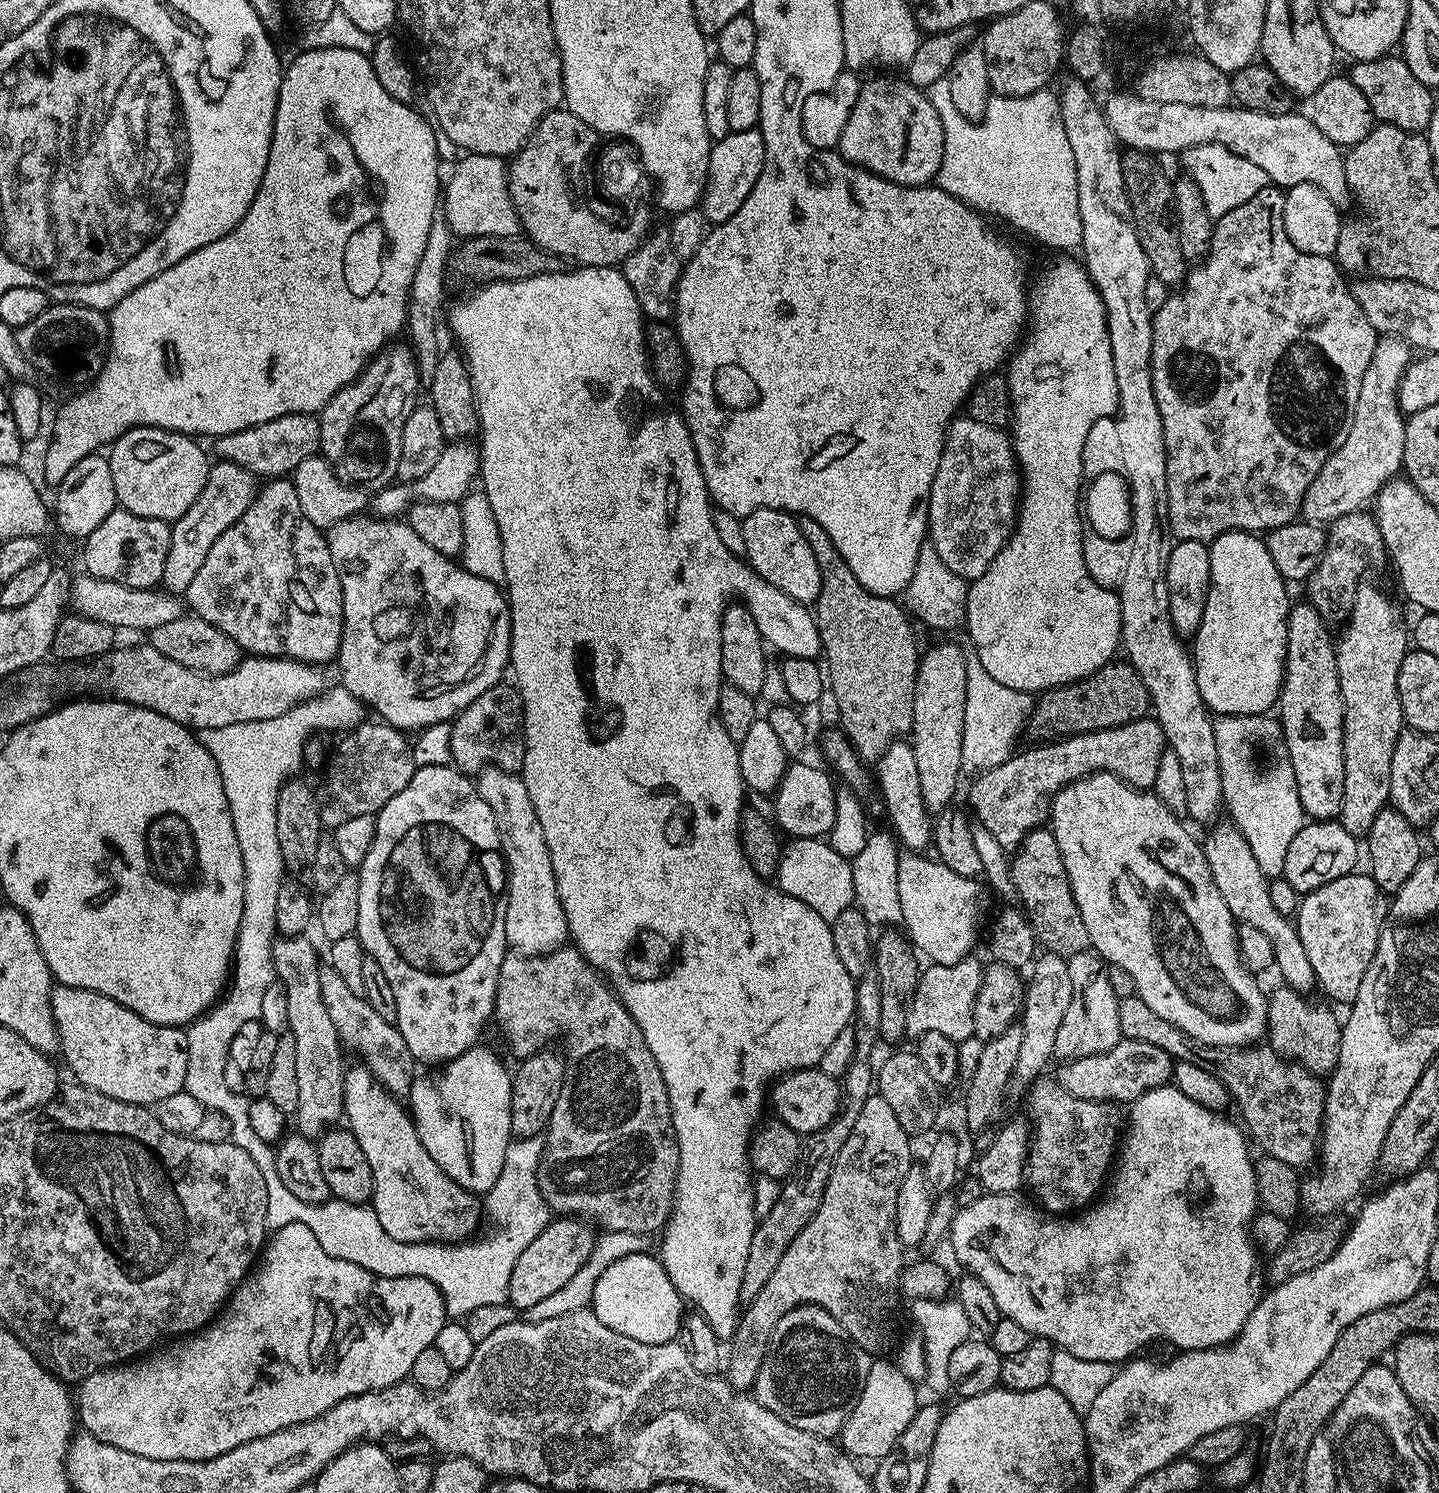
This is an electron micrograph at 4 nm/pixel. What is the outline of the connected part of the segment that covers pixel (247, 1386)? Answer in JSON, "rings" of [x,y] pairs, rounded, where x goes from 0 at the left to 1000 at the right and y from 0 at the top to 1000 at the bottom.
{"rings":[[[202,818],[202,821],[192,823],[186,829],[179,846],[173,851],[172,855],[167,857],[147,887],[142,887],[138,892],[120,897],[104,905],[99,910],[95,910],[77,916],[68,917],[65,920],[55,925],[56,933],[52,933],[51,940],[54,944],[55,953],[56,951],[58,953],[56,954],[58,958],[65,960],[68,966],[76,966],[76,969],[82,969],[82,971],[90,971],[90,974],[99,974],[99,977],[145,978],[151,974],[157,974],[171,966],[185,963],[185,960],[190,960],[193,958],[204,956],[206,954],[225,948],[227,944],[244,935],[265,931],[283,925],[286,922],[290,907],[302,901],[304,891],[307,891],[309,885],[309,870],[302,859],[293,855],[261,855],[246,845],[240,845],[238,843],[227,840],[221,829],[218,829],[215,821],[210,818]]]}

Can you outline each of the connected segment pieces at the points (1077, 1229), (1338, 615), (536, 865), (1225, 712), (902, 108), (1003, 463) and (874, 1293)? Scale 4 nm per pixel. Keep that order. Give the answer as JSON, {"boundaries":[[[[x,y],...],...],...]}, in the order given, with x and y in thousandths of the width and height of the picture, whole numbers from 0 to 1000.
{"boundaries":[[[[810,727],[808,729],[803,729],[798,731],[795,731],[790,735],[790,737],[786,737],[785,742],[787,742],[787,745],[785,745],[785,747],[783,745],[782,747],[782,760],[780,762],[780,768],[778,770],[777,776],[775,778],[774,784],[771,788],[771,795],[758,807],[758,808],[755,810],[755,811],[753,812],[753,814],[754,813],[753,817],[745,817],[748,816],[735,816],[733,814],[723,810],[719,806],[717,806],[718,807],[712,807],[711,805],[708,804],[708,800],[706,800],[685,800],[680,802],[675,808],[671,808],[665,811],[660,823],[662,839],[664,841],[665,845],[670,849],[669,851],[671,853],[682,856],[682,859],[685,859],[685,862],[688,863],[688,867],[691,867],[691,869],[694,872],[694,877],[697,883],[707,885],[707,888],[710,888],[710,891],[713,891],[718,896],[723,898],[728,898],[735,904],[746,907],[749,910],[757,910],[758,911],[762,911],[763,912],[771,912],[772,914],[776,914],[776,912],[781,912],[785,910],[789,909],[790,906],[792,906],[789,905],[791,905],[792,903],[796,902],[800,898],[812,898],[812,899],[817,902],[817,904],[853,902],[859,898],[864,891],[864,886],[867,885],[869,880],[872,877],[874,870],[874,865],[873,865],[873,840],[874,841],[874,836],[871,833],[871,826],[869,825],[869,820],[871,819],[871,815],[874,812],[874,799],[873,798],[873,783],[871,782],[871,777],[869,777],[869,776],[867,775],[868,764],[866,763],[865,759],[862,758],[861,755],[859,756],[858,754],[853,750],[853,747],[846,746],[842,745],[840,742],[836,742],[833,738],[824,735],[824,733],[821,733],[817,727]]],[[[939,343],[922,352],[923,365],[920,372],[908,389],[908,401],[921,417],[936,416],[942,403],[942,396],[946,390],[947,386],[945,385],[953,379],[953,375],[962,372],[962,361],[959,354],[956,353],[956,348],[953,345],[948,345],[945,343]]],[[[340,513],[333,518],[332,527],[338,540],[343,543],[347,570],[350,571],[353,635],[362,640],[379,640],[380,638],[393,634],[395,629],[393,612],[388,601],[385,580],[382,577],[379,561],[377,559],[377,551],[374,551],[374,545],[371,545],[371,537],[368,537],[368,529],[366,529],[363,522],[359,518],[344,513]]],[[[853,356],[842,362],[839,370],[841,392],[838,409],[827,431],[828,444],[831,446],[833,462],[839,476],[845,480],[878,480],[887,474],[890,460],[892,459],[896,392],[888,384],[888,379],[885,379],[885,374],[881,365],[875,358],[869,356]]],[[[628,52],[606,54],[604,56],[603,54],[598,58],[582,97],[584,104],[591,110],[630,126],[650,121],[652,111],[655,111],[655,100],[656,88],[652,74],[640,60]]],[[[672,277],[665,278],[659,285],[656,293],[655,307],[652,307],[652,317],[649,317],[649,326],[646,326],[645,334],[645,356],[646,366],[652,368],[652,374],[663,382],[671,390],[685,384],[688,376],[703,360],[706,352],[707,338],[710,333],[710,317],[706,308],[706,301],[703,291],[697,287],[682,285]]],[[[610,733],[605,733],[596,746],[596,752],[593,752],[593,757],[591,762],[588,762],[588,768],[582,773],[580,781],[577,784],[577,792],[574,792],[574,800],[571,802],[571,808],[568,808],[568,813],[563,816],[563,818],[549,832],[549,835],[543,839],[541,848],[538,848],[538,853],[532,856],[530,864],[523,871],[519,871],[511,887],[511,893],[509,895],[507,902],[509,906],[505,908],[505,924],[512,931],[520,931],[527,923],[527,918],[531,912],[532,904],[535,902],[535,896],[538,894],[538,888],[558,873],[567,873],[574,877],[586,888],[588,894],[599,902],[605,907],[614,907],[620,900],[620,878],[624,871],[624,856],[630,846],[629,837],[623,826],[623,808],[624,800],[630,786],[634,782],[634,764],[624,754],[624,748],[616,735]]]]}

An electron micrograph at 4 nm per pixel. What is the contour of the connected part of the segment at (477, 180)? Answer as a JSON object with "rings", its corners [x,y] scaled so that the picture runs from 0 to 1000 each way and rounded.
{"rings":[[[325,103],[317,110],[314,119],[311,119],[310,125],[307,129],[307,144],[311,147],[315,156],[320,159],[329,158],[360,158],[362,157],[361,147],[353,127],[354,111],[351,105],[341,103]]]}

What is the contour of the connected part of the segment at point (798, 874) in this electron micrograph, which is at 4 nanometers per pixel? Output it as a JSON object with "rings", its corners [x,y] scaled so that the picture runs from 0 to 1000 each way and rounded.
{"rings":[[[564,560],[550,561],[544,566],[538,592],[542,597],[549,599],[549,601],[560,604],[566,612],[571,612],[571,615],[576,618],[582,615],[585,610],[593,608],[594,603],[592,602],[596,602],[596,600],[593,596],[591,575],[582,572],[575,562]]]}

